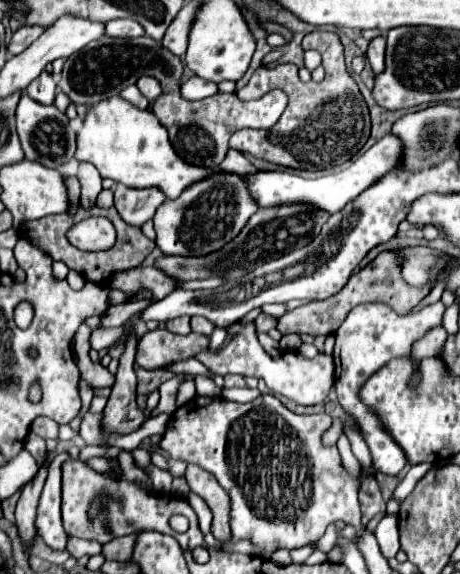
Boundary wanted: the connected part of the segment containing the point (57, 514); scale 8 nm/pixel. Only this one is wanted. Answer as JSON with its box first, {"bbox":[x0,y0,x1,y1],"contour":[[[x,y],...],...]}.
{"bbox":[35,454,67,550],"contour":[[[57,454],[49,466],[49,476],[43,486],[39,506],[37,506],[37,518],[35,528],[37,536],[43,538],[43,542],[53,550],[65,550],[67,534],[61,524],[61,464],[67,460],[67,454]]]}

